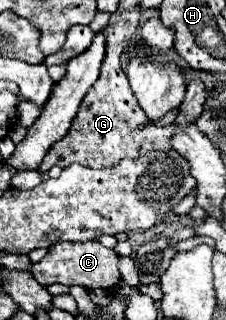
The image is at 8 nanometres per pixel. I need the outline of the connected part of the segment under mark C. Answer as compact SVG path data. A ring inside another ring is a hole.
M98 240L54 244L50 246L48 254L30 268L30 272L42 286L50 286L50 284L76 286L78 284L78 286L84 286L86 290L94 290L94 288L112 290L116 288L116 284L120 284L118 254L110 248L104 248Z

